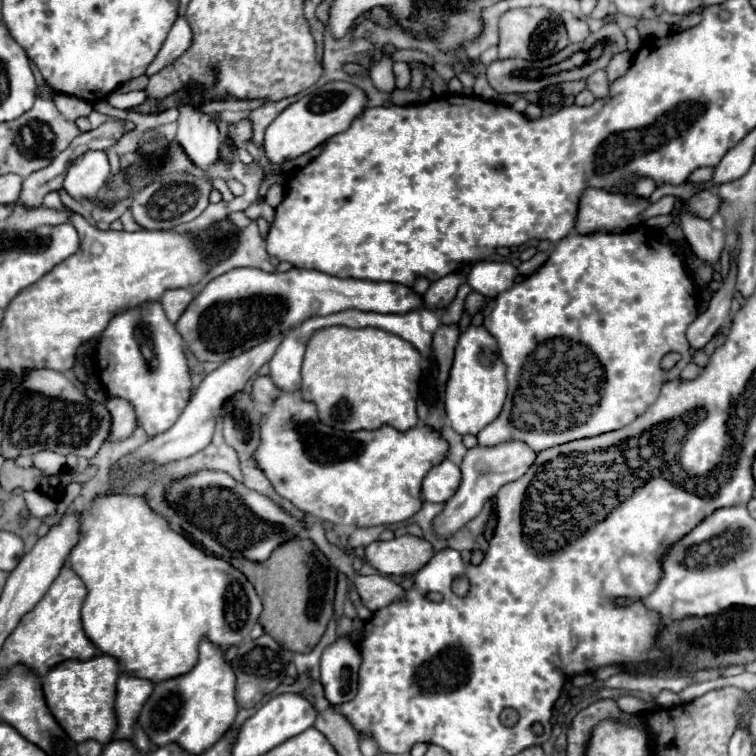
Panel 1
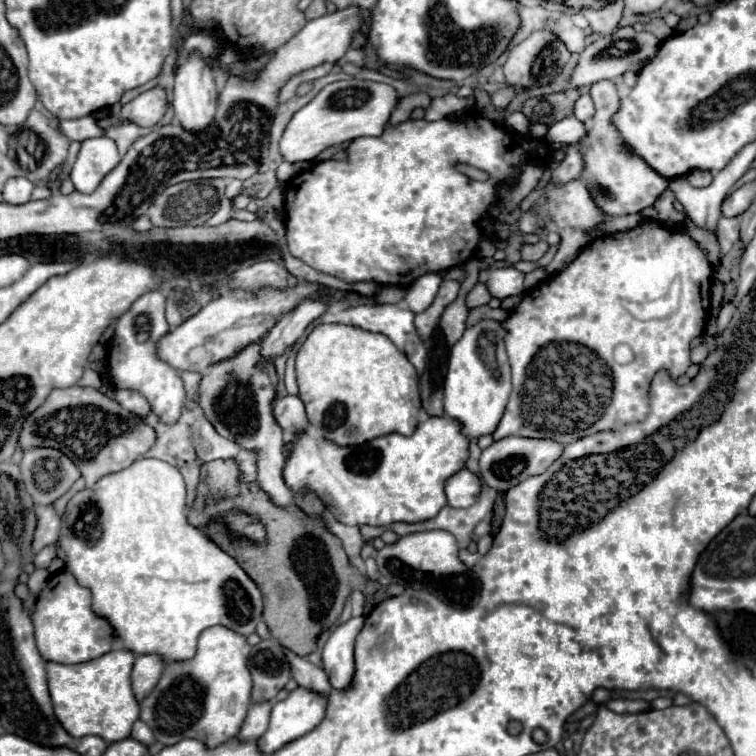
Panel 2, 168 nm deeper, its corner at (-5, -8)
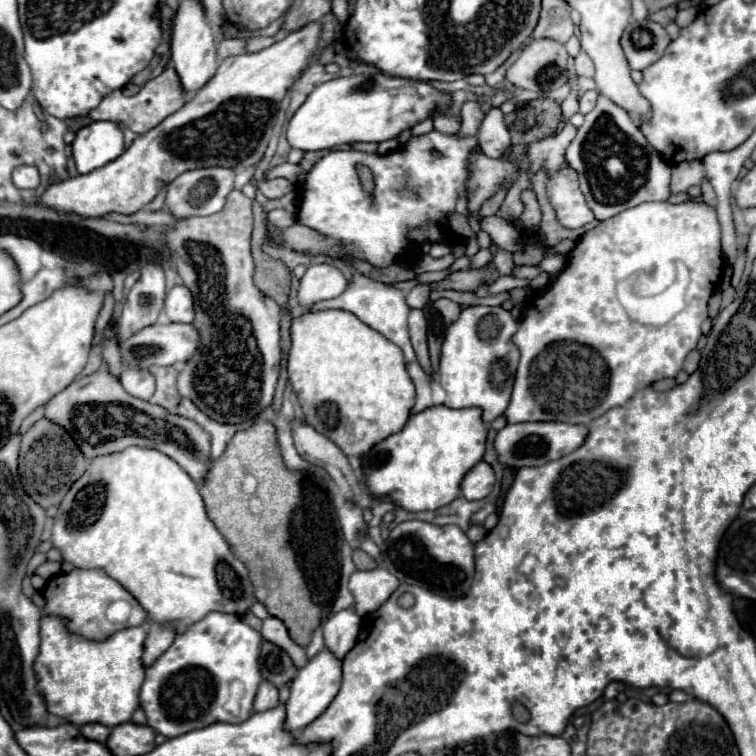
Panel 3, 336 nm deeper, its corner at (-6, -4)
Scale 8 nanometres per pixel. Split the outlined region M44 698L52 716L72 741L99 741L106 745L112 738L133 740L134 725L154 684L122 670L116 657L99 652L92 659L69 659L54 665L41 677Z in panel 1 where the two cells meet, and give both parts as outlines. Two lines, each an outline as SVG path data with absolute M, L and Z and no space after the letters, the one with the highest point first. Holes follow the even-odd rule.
M99 652L86 661L69 659L57 663L41 677L44 698L52 716L72 741L78 744L95 740L101 745L112 741L118 725L115 702L121 670L116 657Z
M121 670L117 682L115 711L117 715L116 739L133 740L134 725L144 703L152 693L154 684L149 679L137 677Z

